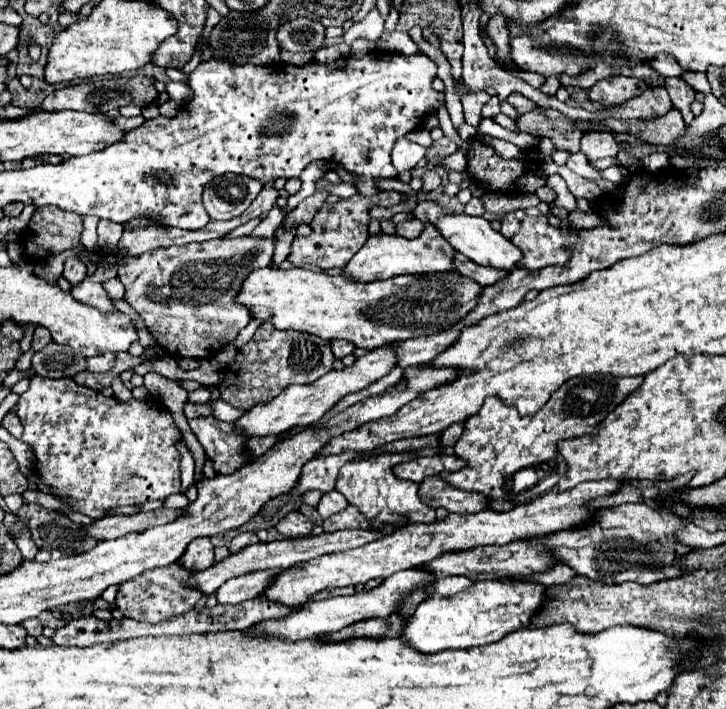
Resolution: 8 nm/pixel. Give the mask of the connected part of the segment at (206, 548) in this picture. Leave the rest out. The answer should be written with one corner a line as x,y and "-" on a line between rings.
196,538
194,542
190,542
180,562
184,568
196,570
196,572
210,568
214,564
214,546
210,538

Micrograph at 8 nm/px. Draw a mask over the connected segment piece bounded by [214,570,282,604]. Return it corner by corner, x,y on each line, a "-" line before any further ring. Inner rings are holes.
258,570
258,572
246,574
246,576
230,578
216,590
214,596
216,596
218,604
238,604
238,602
256,598
266,590
270,580
280,572
282,570

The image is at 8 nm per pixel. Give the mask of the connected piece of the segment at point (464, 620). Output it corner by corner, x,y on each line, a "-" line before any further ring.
478,582
470,590
460,592
452,598
434,596
422,602
408,618
406,630
402,630
400,638
422,654
436,654
456,648
468,650
474,646
492,644
502,636
528,626
530,618
542,606
542,594
544,588
536,586
534,582

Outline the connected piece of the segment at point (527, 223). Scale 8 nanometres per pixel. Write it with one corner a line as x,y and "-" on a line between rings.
528,216
522,222
520,232
510,240
524,254
520,266
526,266
528,270
538,270
554,264
566,266
578,238
580,236
576,232
564,232
558,226
548,224
546,220

